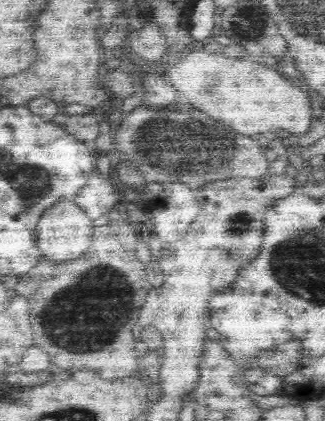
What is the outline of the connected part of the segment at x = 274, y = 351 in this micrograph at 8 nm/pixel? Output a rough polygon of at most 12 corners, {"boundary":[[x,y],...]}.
{"boundary":[[287,342],[257,354],[255,363],[276,374],[293,374],[303,343]]}

